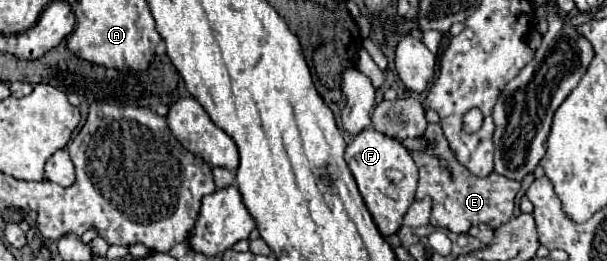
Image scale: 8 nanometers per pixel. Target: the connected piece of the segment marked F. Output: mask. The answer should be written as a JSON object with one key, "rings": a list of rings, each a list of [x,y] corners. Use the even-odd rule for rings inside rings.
{"rings":[[[364,129],[354,137],[354,141],[346,149],[346,163],[358,183],[358,189],[366,201],[368,211],[380,233],[384,237],[394,235],[400,225],[402,217],[414,201],[416,187],[418,187],[418,167],[410,155],[410,151],[396,139],[378,133],[376,129]],[[388,171],[396,173],[396,181],[388,179]]]}

